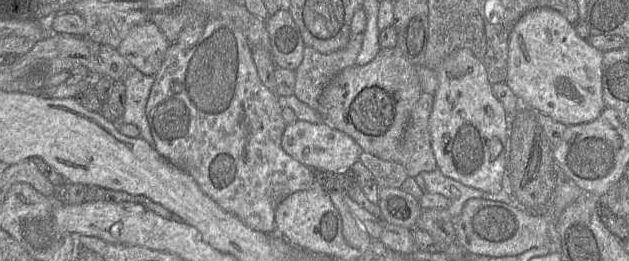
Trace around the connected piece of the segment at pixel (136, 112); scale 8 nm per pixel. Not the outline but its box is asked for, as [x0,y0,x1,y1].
[119,67,155,147]

